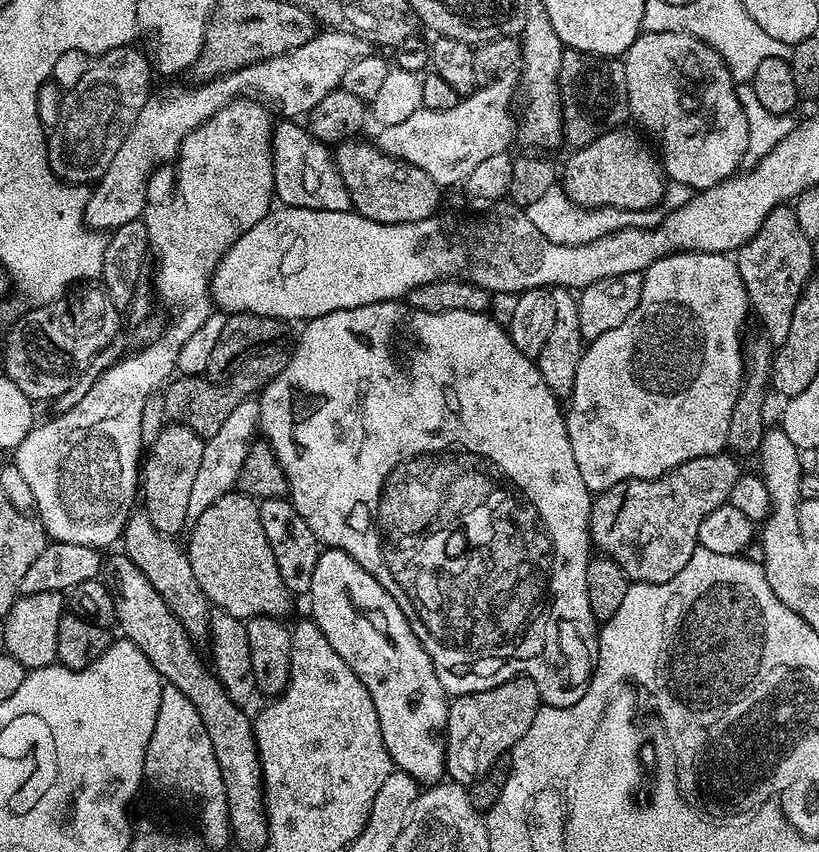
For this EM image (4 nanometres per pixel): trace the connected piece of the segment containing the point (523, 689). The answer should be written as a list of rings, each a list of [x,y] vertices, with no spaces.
[[[515,676],[512,680],[501,680],[492,688],[474,694],[455,697],[448,706],[448,729],[444,732],[444,764],[446,776],[453,784],[471,786],[487,776],[501,763],[500,756],[507,757],[513,746],[530,730],[534,714],[542,707],[538,686],[528,676]]]

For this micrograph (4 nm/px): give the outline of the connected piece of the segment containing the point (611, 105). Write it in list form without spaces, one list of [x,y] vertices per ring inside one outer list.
[[[573,48],[562,54],[562,66],[558,77],[560,81],[560,109],[564,115],[564,140],[572,143],[573,149],[594,142],[607,132],[613,132],[629,119],[628,91],[626,90],[626,74],[624,65],[619,59],[610,56],[595,56],[593,52],[579,52]]]

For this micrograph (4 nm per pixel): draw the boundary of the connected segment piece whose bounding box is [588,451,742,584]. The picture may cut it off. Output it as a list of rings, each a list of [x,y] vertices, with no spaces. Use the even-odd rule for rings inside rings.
[[[727,451],[715,452],[680,464],[653,480],[623,480],[610,486],[592,501],[588,519],[591,547],[622,565],[628,573],[629,581],[637,584],[670,582],[670,578],[674,578],[674,574],[678,574],[678,570],[682,570],[686,562],[690,562],[700,542],[698,526],[702,524],[706,514],[729,503],[728,495],[742,473],[739,463],[741,461]]]

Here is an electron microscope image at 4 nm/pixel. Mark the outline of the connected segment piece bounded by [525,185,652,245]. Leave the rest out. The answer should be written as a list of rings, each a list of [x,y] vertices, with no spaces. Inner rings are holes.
[[[559,185],[546,190],[537,202],[527,205],[525,212],[528,220],[537,221],[540,233],[553,244],[585,244],[610,233],[616,233],[620,229],[649,227],[652,222],[651,213],[646,210],[616,207],[584,208],[580,204],[573,203]]]

